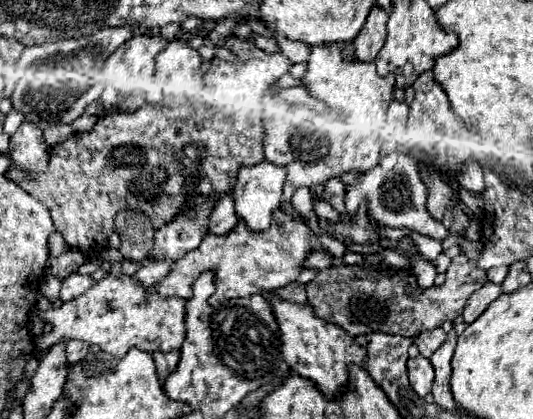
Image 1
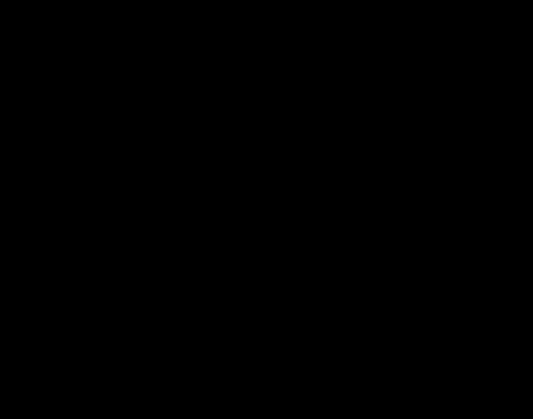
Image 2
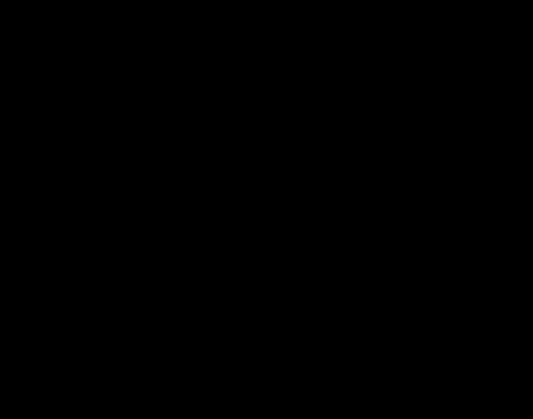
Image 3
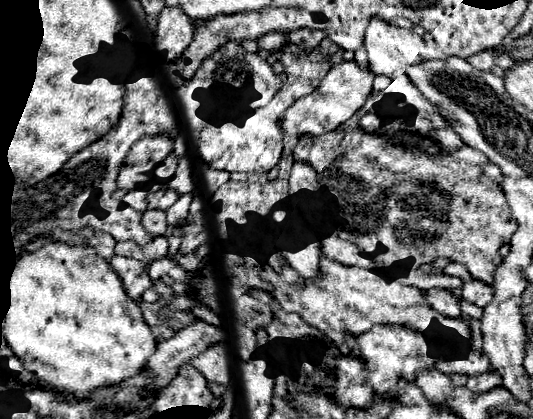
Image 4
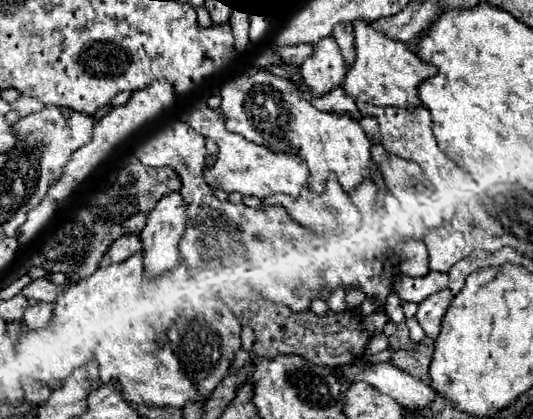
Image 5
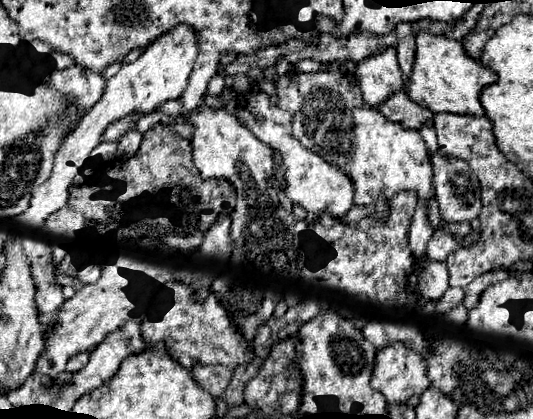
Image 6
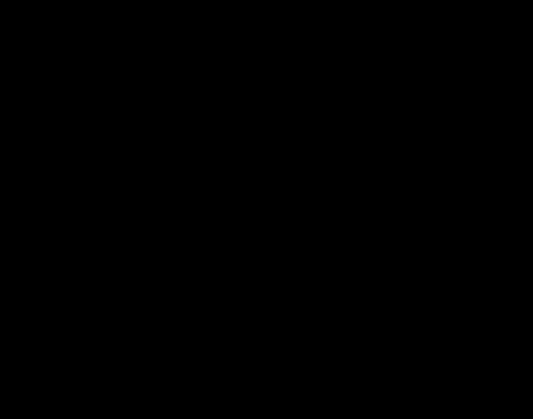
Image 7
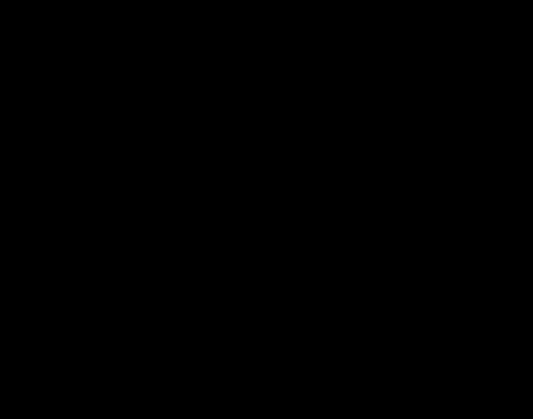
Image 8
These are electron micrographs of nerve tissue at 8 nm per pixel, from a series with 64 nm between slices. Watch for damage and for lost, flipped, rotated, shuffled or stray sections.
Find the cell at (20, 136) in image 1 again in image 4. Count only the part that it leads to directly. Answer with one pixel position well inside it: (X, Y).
(503, 336)

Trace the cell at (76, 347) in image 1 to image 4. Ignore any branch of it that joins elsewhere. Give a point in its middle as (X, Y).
(482, 384)

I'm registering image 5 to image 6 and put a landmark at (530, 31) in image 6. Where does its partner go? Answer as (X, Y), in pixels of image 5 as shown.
(471, 24)

